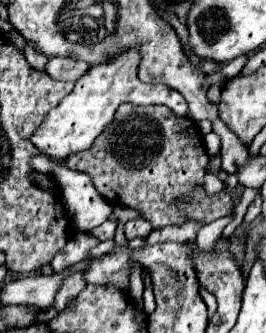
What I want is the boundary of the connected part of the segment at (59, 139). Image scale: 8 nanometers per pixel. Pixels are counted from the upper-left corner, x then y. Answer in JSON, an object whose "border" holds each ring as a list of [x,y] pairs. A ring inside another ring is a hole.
{"border":[[[128,48],[114,58],[108,58],[106,64],[90,66],[90,70],[76,80],[74,90],[52,110],[48,112],[44,124],[40,130],[32,136],[32,142],[46,152],[48,156],[54,158],[68,158],[70,154],[78,150],[86,150],[92,146],[96,136],[114,120],[114,114],[120,104],[130,102],[134,106],[140,104],[164,104],[176,116],[186,116],[188,114],[188,102],[180,92],[162,86],[162,84],[144,84],[138,80],[138,68],[140,64],[140,50],[138,48]]]}

